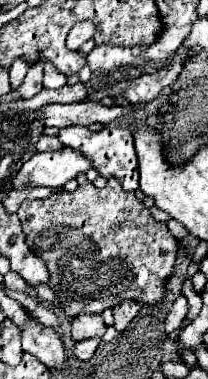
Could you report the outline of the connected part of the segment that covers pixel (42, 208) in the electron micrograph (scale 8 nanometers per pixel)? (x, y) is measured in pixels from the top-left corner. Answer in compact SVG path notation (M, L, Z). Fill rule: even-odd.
M109 178L109 180L107 180L107 186L105 186L103 190L97 190L91 182L83 182L83 184L79 184L77 190L73 190L73 192L61 190L61 192L51 194L49 198L43 198L43 200L25 200L25 202L21 204L17 216L19 216L21 224L23 224L23 234L25 234L25 238L27 238L27 242L29 242L29 248L31 248L31 250L37 250L37 256L41 256L41 258L47 262L47 266L49 266L49 274L51 274L51 278L49 278L49 288L59 294L57 306L59 306L67 316L77 316L77 314L81 314L81 312L91 312L91 314L103 312L105 308L113 308L113 306L121 304L123 300L135 300L135 302L139 302L139 304L157 304L157 302L163 302L163 298L165 298L165 284L167 284L167 280L171 278L173 266L175 266L177 238L171 236L171 232L167 230L165 224L159 224L159 222L153 220L151 210L145 208L145 204L143 204L141 200L137 200L137 196L135 196L133 192L123 192L121 184L119 184L115 178Z

